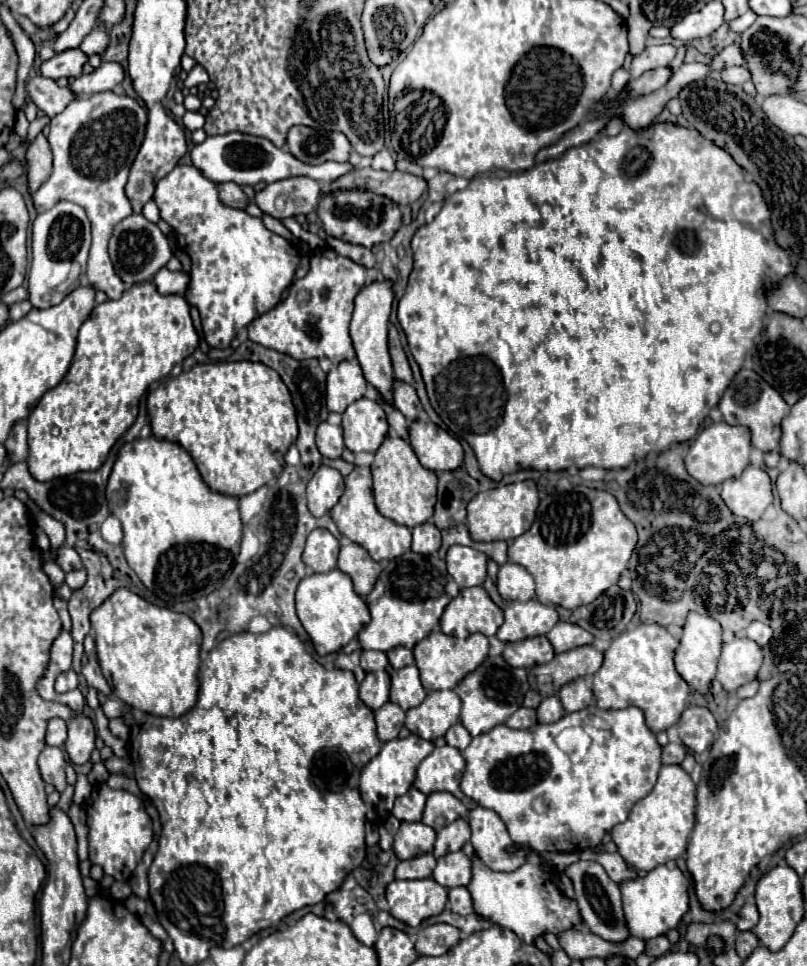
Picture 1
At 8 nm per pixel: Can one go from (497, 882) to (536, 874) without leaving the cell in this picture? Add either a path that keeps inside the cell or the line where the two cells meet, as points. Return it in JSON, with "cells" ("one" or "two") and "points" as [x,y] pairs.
{"cells":"one","points":[[534,870]]}

